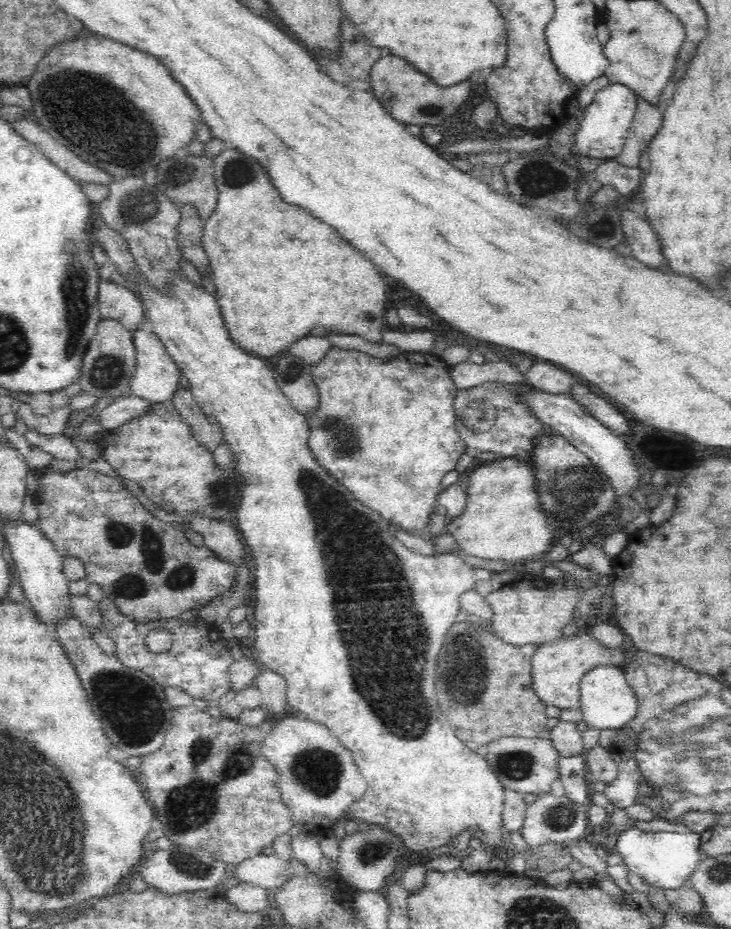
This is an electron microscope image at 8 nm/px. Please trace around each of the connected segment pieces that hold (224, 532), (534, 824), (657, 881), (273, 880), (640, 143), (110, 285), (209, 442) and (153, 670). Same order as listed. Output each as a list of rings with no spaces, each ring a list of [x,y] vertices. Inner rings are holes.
[[[196,516],[190,520],[190,528],[204,536],[204,545],[216,554],[218,559],[238,568],[243,564],[245,552],[241,535],[229,520]]]
[[[550,792],[538,796],[534,802],[527,805],[525,819],[519,830],[529,846],[526,853],[535,852],[540,846],[548,844],[582,839],[586,832],[586,824],[589,823],[587,810],[587,805],[576,805],[565,795],[556,797]]]
[[[630,827],[617,838],[616,850],[622,855],[623,862],[633,873],[639,874],[644,882],[658,888],[677,889],[691,877],[703,857],[700,846],[701,833],[640,831]]]
[[[257,854],[230,866],[230,876],[241,882],[255,884],[260,890],[273,891],[290,880],[289,860],[282,860],[275,854]]]
[[[637,96],[636,112],[630,125],[624,150],[617,156],[617,161],[626,167],[638,167],[640,154],[646,150],[650,139],[663,124],[662,110],[646,99]]]
[[[104,279],[99,284],[98,308],[102,319],[121,322],[130,331],[140,327],[144,316],[142,301],[128,287]]]
[[[180,385],[175,390],[172,401],[183,422],[189,425],[191,435],[198,444],[214,451],[225,443],[225,435],[221,425],[217,421],[212,421],[209,413],[198,406],[190,389]]]
[[[106,595],[99,602],[106,634],[114,640],[114,655],[119,661],[133,670],[140,670],[152,677],[159,685],[176,686],[195,699],[206,702],[220,701],[230,688],[230,665],[235,661],[230,646],[224,646],[222,638],[217,637],[206,621],[198,617],[183,621],[180,617],[158,621],[135,621],[124,616],[112,599]],[[166,629],[174,634],[174,642],[168,652],[153,653],[146,647],[146,636],[151,630]]]

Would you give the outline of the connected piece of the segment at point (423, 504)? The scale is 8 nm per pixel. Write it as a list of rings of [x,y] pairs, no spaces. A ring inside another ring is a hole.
[[[332,346],[327,354],[315,365],[311,366],[311,373],[319,390],[319,405],[310,414],[304,415],[310,427],[308,447],[314,455],[314,459],[323,466],[338,482],[342,482],[362,504],[374,508],[380,512],[386,520],[392,520],[398,526],[404,526],[408,530],[423,530],[428,524],[433,513],[434,504],[442,491],[441,483],[446,475],[454,471],[458,460],[466,453],[466,444],[457,432],[456,414],[454,412],[454,398],[458,394],[458,388],[454,385],[446,361],[430,352],[415,353],[413,351],[400,352],[395,357],[380,359],[358,350],[346,350]]]

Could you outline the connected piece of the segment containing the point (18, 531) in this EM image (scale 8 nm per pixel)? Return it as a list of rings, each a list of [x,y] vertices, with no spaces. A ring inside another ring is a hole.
[[[23,517],[3,521],[3,523],[2,536],[8,542],[8,548],[12,553],[15,574],[20,578],[25,602],[32,606],[38,621],[44,625],[57,626],[74,617],[69,609],[69,580],[63,571],[64,560],[54,547],[54,543],[44,535],[39,526],[30,525]]]

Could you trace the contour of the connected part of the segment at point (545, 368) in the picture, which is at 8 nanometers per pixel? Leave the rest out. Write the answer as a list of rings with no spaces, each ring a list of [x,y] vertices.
[[[536,360],[527,372],[525,382],[536,390],[562,394],[570,392],[576,380],[568,371],[554,363]]]

